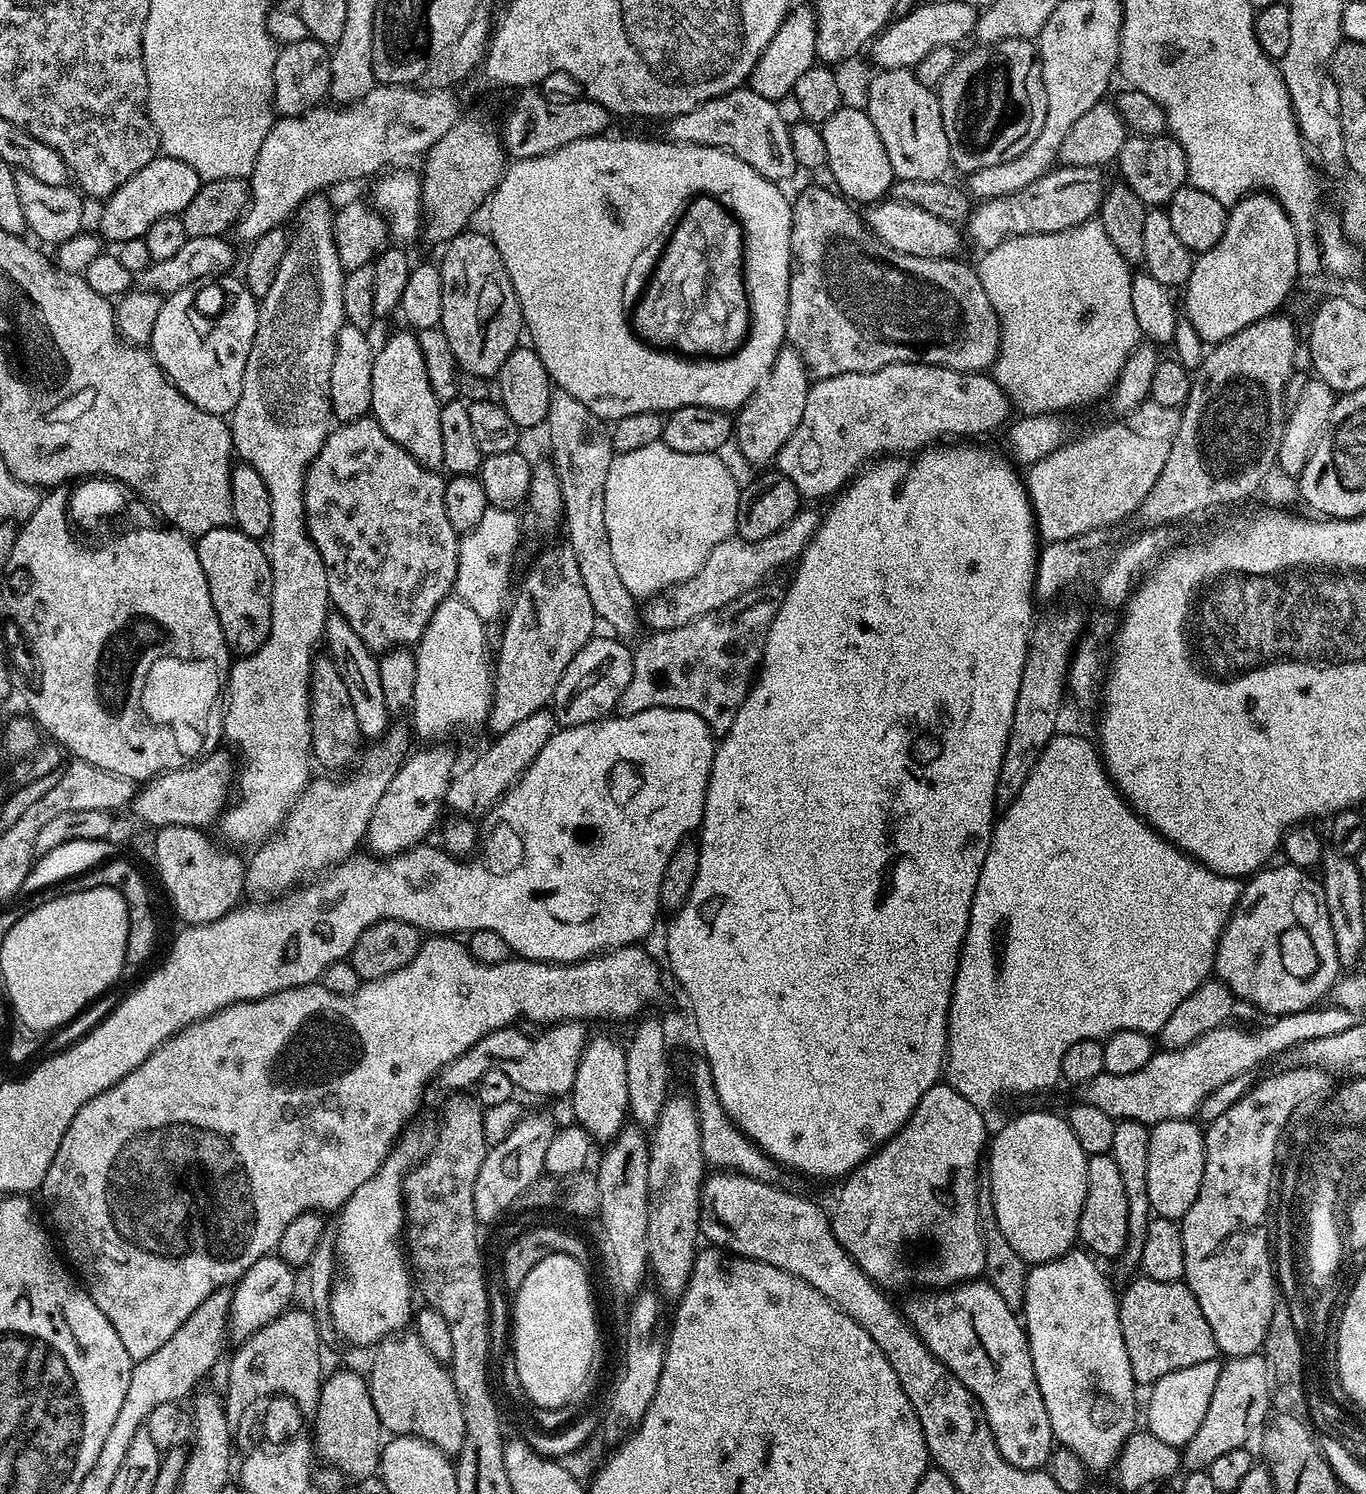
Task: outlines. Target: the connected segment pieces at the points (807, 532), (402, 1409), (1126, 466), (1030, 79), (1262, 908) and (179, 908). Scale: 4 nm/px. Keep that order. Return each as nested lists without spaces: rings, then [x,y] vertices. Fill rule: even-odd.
[[[812,506],[801,507],[796,516],[783,528],[770,538],[761,540],[741,540],[733,538],[718,542],[714,550],[710,550],[710,558],[694,574],[694,578],[686,578],[686,582],[677,584],[667,594],[651,597],[648,604],[643,605],[642,620],[649,624],[649,629],[657,632],[665,632],[668,628],[676,628],[679,624],[694,622],[694,618],[702,618],[702,614],[710,614],[741,596],[743,592],[749,592],[760,587],[769,579],[768,576],[775,568],[783,564],[791,565],[799,561],[800,555],[804,553],[804,547],[812,540],[812,535],[818,530],[822,519],[821,513],[815,512]]]
[[[397,1334],[381,1340],[375,1345],[373,1352],[376,1353],[372,1356],[372,1369],[366,1372],[366,1379],[381,1429],[398,1436],[417,1436],[429,1440],[434,1446],[438,1446],[438,1450],[459,1454],[466,1442],[466,1418],[462,1418],[462,1402],[458,1398],[451,1371],[440,1364],[438,1358],[434,1358],[434,1354],[426,1350],[424,1343],[412,1334]]]
[[[1145,402],[1116,419],[1120,420],[1102,425],[1097,432],[1092,432],[1081,440],[1071,439],[1063,447],[1054,450],[1054,454],[1048,454],[1046,458],[1027,465],[1026,487],[1041,541],[1053,544],[1059,540],[1111,529],[1111,524],[1116,524],[1127,516],[1129,519],[1136,513],[1146,494],[1154,490],[1154,482],[1158,482],[1158,474],[1162,474],[1162,466],[1166,466],[1170,446],[1174,446],[1180,425],[1180,412],[1170,406]]]
[[[1010,38],[1009,40],[1000,40],[996,44],[980,44],[975,47],[970,49],[965,56],[964,53],[957,55],[954,66],[950,66],[950,74],[946,74],[946,78],[942,78],[938,89],[940,109],[942,110],[942,126],[946,126],[946,142],[950,142],[951,167],[953,169],[961,168],[961,173],[964,174],[977,172],[979,168],[986,166],[1005,164],[1014,158],[1018,158],[1018,154],[1022,154],[1022,150],[1026,150],[1026,146],[1030,146],[1030,142],[1034,142],[1034,138],[1038,138],[1038,134],[1042,130],[1042,122],[1046,122],[1046,86],[1042,86],[1040,53],[1037,45],[1032,40]]]
[[[1287,862],[1281,863],[1281,868],[1265,867],[1255,873],[1243,885],[1240,900],[1236,903],[1236,908],[1232,911],[1232,916],[1228,920],[1228,925],[1224,927],[1224,933],[1220,935],[1220,941],[1216,947],[1216,962],[1214,965],[1215,979],[1221,980],[1227,986],[1237,1001],[1253,1004],[1260,1012],[1269,1012],[1269,1017],[1289,1016],[1295,1012],[1305,1012],[1308,1008],[1315,1008],[1321,1003],[1324,995],[1331,993],[1338,983],[1338,977],[1342,969],[1338,962],[1338,954],[1334,946],[1334,930],[1330,926],[1330,914],[1326,910],[1326,898],[1323,887],[1319,883],[1312,881],[1313,873],[1303,868],[1296,868]]]
[[[166,826],[155,829],[157,838],[157,858],[154,869],[160,880],[164,883],[164,888],[168,891],[168,896],[172,899],[172,908],[184,919],[185,925],[205,924],[214,922],[222,918],[231,908],[237,907],[241,903],[244,891],[244,873],[246,860],[240,857],[236,850],[229,850],[227,847],[219,848],[204,828],[191,828],[190,826]]]

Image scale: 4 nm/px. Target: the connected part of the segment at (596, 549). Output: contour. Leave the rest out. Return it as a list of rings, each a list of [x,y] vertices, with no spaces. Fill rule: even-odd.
[[[555,387],[551,392],[550,407],[544,423],[550,438],[550,457],[562,486],[564,531],[566,542],[574,550],[579,574],[597,617],[613,629],[617,637],[629,638],[640,627],[640,612],[636,598],[623,585],[610,554],[610,538],[606,529],[605,482],[610,462],[616,453],[612,446],[611,429],[582,402]]]

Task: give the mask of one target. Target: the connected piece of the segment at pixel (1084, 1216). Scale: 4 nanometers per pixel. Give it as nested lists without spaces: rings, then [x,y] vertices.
[[[1111,1154],[1090,1156],[1086,1166],[1086,1202],[1080,1215],[1079,1243],[1093,1257],[1116,1256],[1123,1253],[1128,1241],[1128,1207],[1126,1206],[1126,1186],[1122,1186],[1122,1170]]]

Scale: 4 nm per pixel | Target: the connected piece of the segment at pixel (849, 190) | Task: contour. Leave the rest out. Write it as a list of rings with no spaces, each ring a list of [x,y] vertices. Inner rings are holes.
[[[840,107],[837,112],[830,114],[820,133],[822,142],[826,142],[826,172],[832,175],[831,183],[841,196],[857,205],[871,206],[891,193],[894,177],[890,158],[886,158],[886,146],[882,146],[882,138],[878,138],[878,130],[874,130],[874,122],[870,122],[863,107]]]

